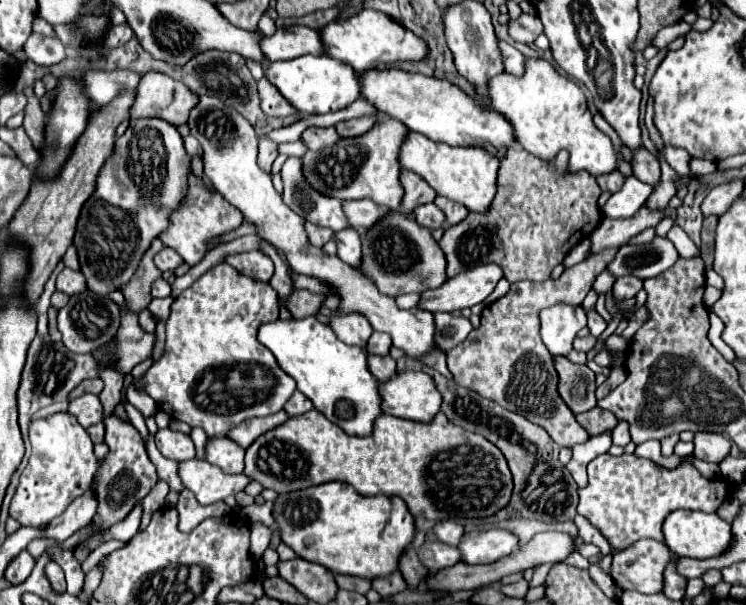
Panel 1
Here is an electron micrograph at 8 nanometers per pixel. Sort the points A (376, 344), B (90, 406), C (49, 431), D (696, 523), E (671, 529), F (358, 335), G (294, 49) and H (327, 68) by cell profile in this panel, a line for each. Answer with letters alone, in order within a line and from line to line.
A
B
C
D E
F
G
H

